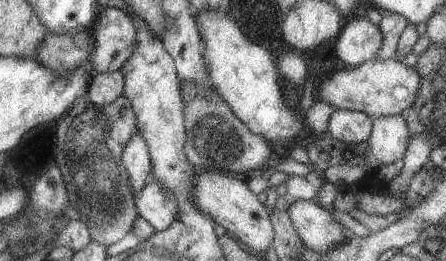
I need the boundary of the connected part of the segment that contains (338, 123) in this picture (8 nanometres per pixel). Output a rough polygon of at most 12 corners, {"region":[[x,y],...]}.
{"region":[[335,108],[327,132],[333,140],[368,141],[374,119]]}

